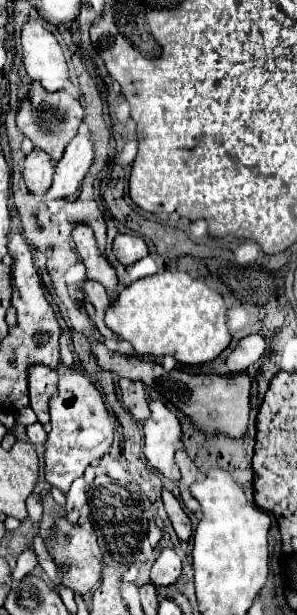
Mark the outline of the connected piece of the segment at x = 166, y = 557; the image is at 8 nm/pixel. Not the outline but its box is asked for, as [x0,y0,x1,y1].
[150,548,182,586]

